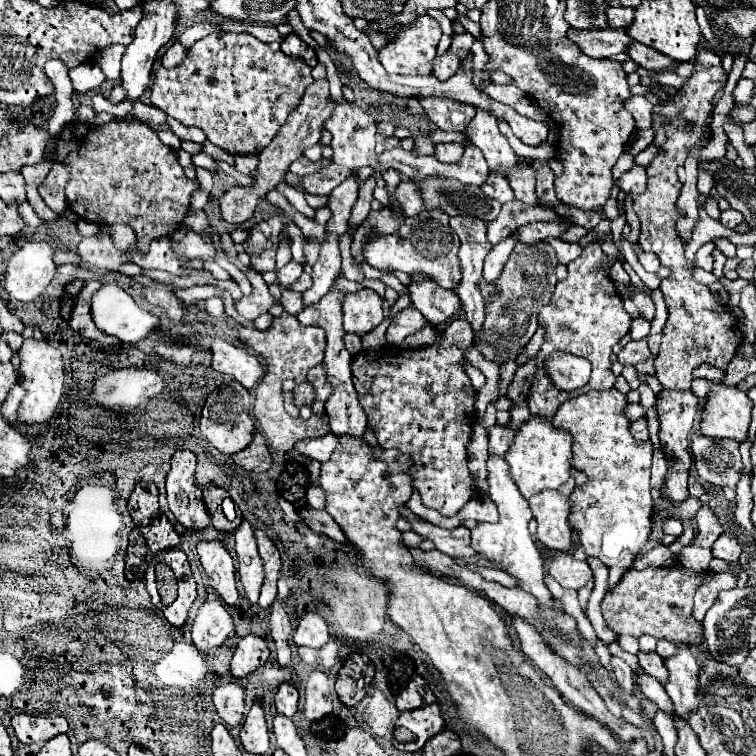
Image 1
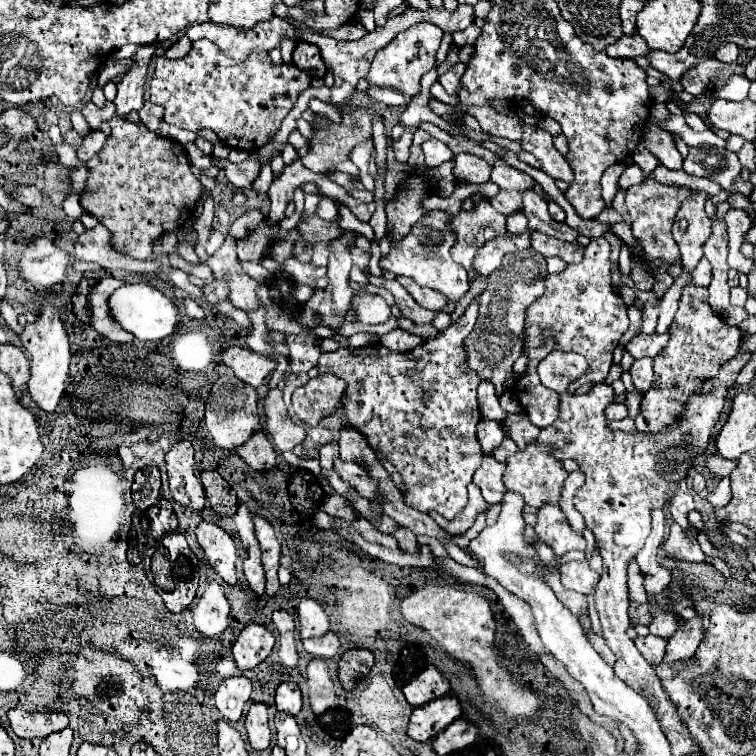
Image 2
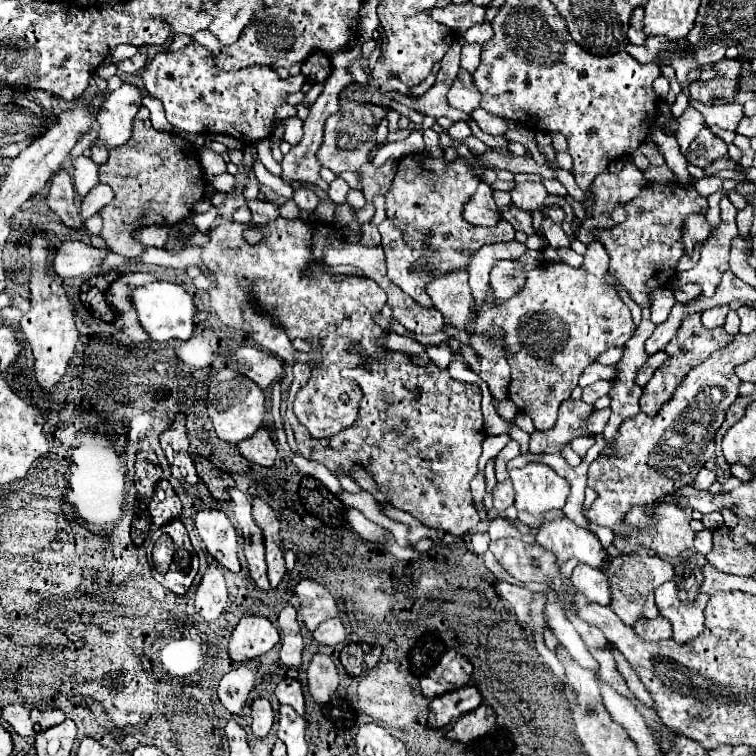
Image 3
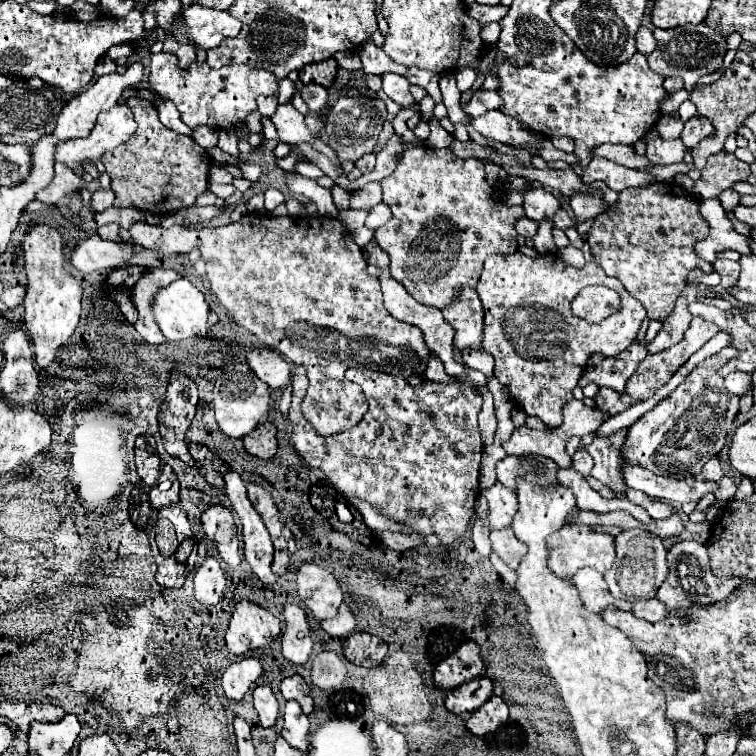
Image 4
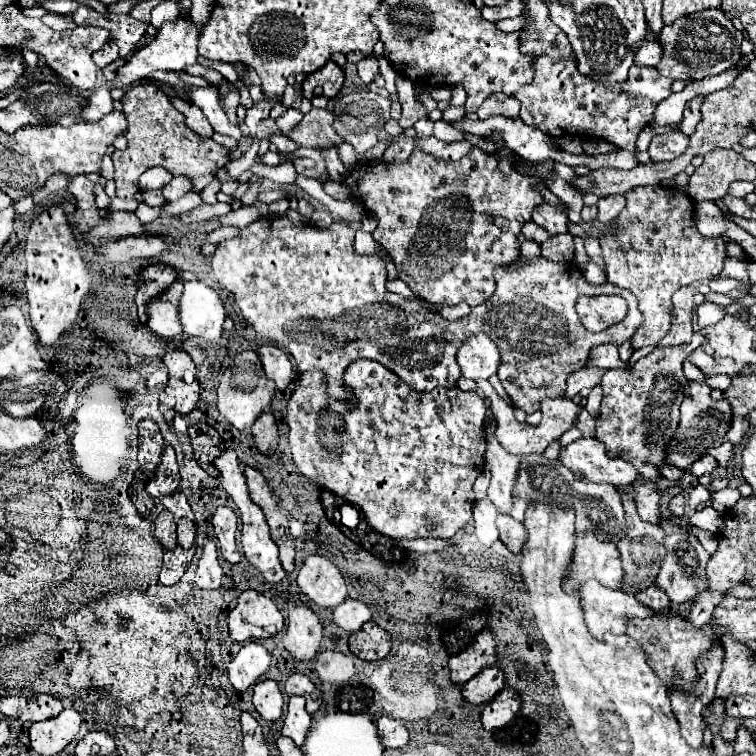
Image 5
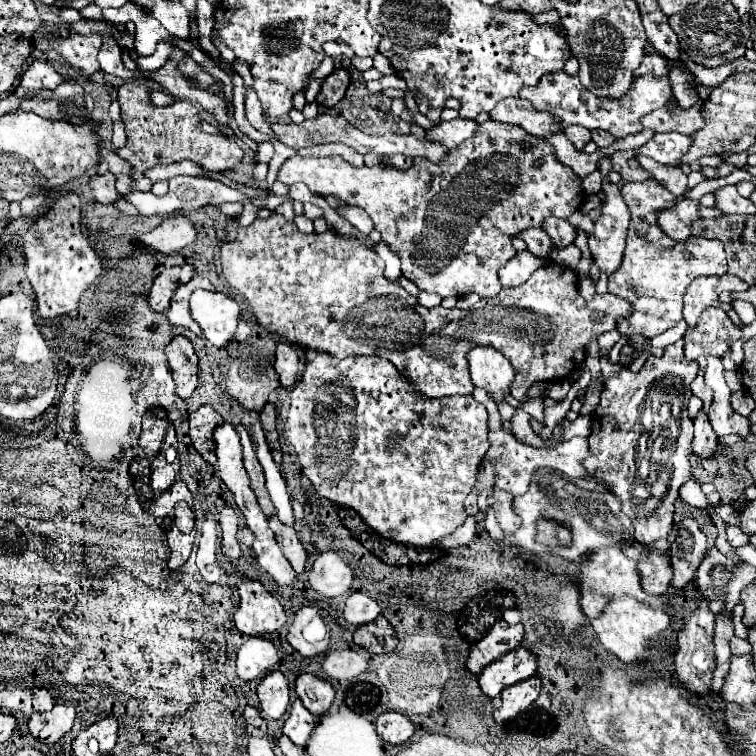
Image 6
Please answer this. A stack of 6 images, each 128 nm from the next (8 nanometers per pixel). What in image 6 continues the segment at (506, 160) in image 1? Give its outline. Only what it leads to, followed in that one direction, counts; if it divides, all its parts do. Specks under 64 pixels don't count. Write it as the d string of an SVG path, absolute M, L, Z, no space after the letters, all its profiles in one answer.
M550 216L548 220L542 222L542 228L548 232L548 236L552 238L554 246L568 246L574 242L574 236L576 236L576 228L568 222L568 220L562 220L562 218L556 218L556 216Z

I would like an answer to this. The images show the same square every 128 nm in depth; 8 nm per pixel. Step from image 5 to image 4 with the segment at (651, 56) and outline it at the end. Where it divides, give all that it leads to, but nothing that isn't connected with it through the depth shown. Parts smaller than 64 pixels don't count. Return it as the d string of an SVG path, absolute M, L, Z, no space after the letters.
M640 26L640 30L638 30L636 34L637 51L642 52L642 54L648 54L648 52L652 52L656 46L657 41L650 29L645 26Z

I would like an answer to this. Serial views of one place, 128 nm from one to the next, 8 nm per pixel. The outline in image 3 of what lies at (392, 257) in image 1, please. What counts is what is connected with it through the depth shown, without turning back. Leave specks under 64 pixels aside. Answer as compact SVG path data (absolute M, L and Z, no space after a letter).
M452 270L442 274L440 278L432 278L426 284L426 292L434 302L434 308L438 308L444 314L444 320L456 328L464 328L468 322L468 316L472 316L470 310L470 288L468 288L468 272L466 270Z

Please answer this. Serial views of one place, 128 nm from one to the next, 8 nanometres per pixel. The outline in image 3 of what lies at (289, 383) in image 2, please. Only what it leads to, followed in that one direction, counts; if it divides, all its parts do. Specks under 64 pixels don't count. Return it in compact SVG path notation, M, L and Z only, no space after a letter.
M388 352L384 362L372 360L370 364L360 364L360 368L346 369L341 372L344 379L358 382L364 394L360 400L358 418L344 432L318 440L308 434L308 430L296 420L292 412L292 400L296 392L308 382L310 366L294 364L292 372L294 372L294 380L290 386L286 416L294 428L294 438L304 458L322 462L332 472L340 468L344 476L348 476L348 470L354 464L362 464L372 474L376 474L380 492L384 492L398 510L412 514L416 520L420 520L428 528L442 528L444 532L460 536L480 522L478 510L470 496L470 480L478 472L476 466L478 466L478 458L482 454L482 442L484 442L484 420L480 410L478 384L458 382L448 374L448 370L440 370L432 362L428 366L416 366L404 352Z

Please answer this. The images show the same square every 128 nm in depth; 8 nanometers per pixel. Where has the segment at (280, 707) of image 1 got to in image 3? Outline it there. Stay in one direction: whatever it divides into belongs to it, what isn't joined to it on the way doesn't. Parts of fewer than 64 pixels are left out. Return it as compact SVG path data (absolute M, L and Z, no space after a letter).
M284 678L276 686L276 698L280 704L292 706L300 716L304 716L304 696L302 696L302 686L298 680Z

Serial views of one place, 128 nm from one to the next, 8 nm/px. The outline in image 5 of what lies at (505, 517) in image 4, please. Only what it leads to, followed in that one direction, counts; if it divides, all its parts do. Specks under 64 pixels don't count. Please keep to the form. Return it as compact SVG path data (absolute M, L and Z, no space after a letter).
M492 438L488 442L486 454L484 454L484 466L486 466L486 470L490 470L492 480L490 480L486 494L500 514L510 514L512 500L514 500L512 488L516 482L518 464L520 464L520 458L508 456L508 452L504 452L504 448L500 448L496 438Z

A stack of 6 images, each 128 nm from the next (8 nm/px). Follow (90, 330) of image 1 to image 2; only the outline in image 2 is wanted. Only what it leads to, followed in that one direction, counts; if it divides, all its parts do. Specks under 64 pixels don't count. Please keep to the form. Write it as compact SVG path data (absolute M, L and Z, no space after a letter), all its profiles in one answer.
M102 278L88 294L88 308L90 308L90 326L96 330L100 336L112 340L112 342L132 342L132 336L128 332L120 332L116 324L112 324L112 318L108 316L108 296L120 288L124 280L118 278Z

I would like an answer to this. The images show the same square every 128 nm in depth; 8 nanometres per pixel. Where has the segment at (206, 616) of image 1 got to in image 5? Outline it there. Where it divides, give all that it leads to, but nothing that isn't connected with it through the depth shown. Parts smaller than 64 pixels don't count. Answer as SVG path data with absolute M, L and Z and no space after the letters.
M208 540L202 550L196 576L194 576L194 584L198 588L212 588L212 590L222 588L222 566L218 562L218 548L212 540Z

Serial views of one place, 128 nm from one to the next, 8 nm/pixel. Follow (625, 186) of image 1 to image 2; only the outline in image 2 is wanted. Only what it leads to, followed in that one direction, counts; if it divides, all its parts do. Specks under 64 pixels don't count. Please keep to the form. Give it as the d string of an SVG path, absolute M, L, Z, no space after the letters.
M642 144L636 148L636 152L632 154L632 160L634 164L638 164L642 168L644 174L650 174L656 166L658 166L658 158L654 154L650 154Z

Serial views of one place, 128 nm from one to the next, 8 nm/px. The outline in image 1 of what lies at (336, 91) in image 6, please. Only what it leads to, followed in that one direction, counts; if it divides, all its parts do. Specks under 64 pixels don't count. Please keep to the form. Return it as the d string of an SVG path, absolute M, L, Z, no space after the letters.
M288 34L282 44L280 44L280 50L286 54L286 56L294 56L294 58L300 58L302 62L306 62L308 66L316 66L318 60L316 60L316 52L304 44L298 34Z

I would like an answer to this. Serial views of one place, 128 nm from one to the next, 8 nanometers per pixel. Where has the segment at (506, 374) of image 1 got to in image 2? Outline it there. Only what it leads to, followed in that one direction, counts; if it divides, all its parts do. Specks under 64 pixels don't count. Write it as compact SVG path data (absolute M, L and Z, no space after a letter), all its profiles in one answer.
M482 418L477 425L477 438L482 446L482 450L492 454L505 437L499 424L496 421Z

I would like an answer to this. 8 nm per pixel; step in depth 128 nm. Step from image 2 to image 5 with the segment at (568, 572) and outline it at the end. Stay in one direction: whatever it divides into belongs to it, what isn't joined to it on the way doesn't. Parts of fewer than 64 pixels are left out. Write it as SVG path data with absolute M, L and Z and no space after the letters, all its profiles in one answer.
M598 580L584 582L580 586L580 594L584 622L590 624L590 632L594 636L604 636L604 632L624 634L630 616L650 616L648 608L640 606L634 596L606 588L598 584Z

